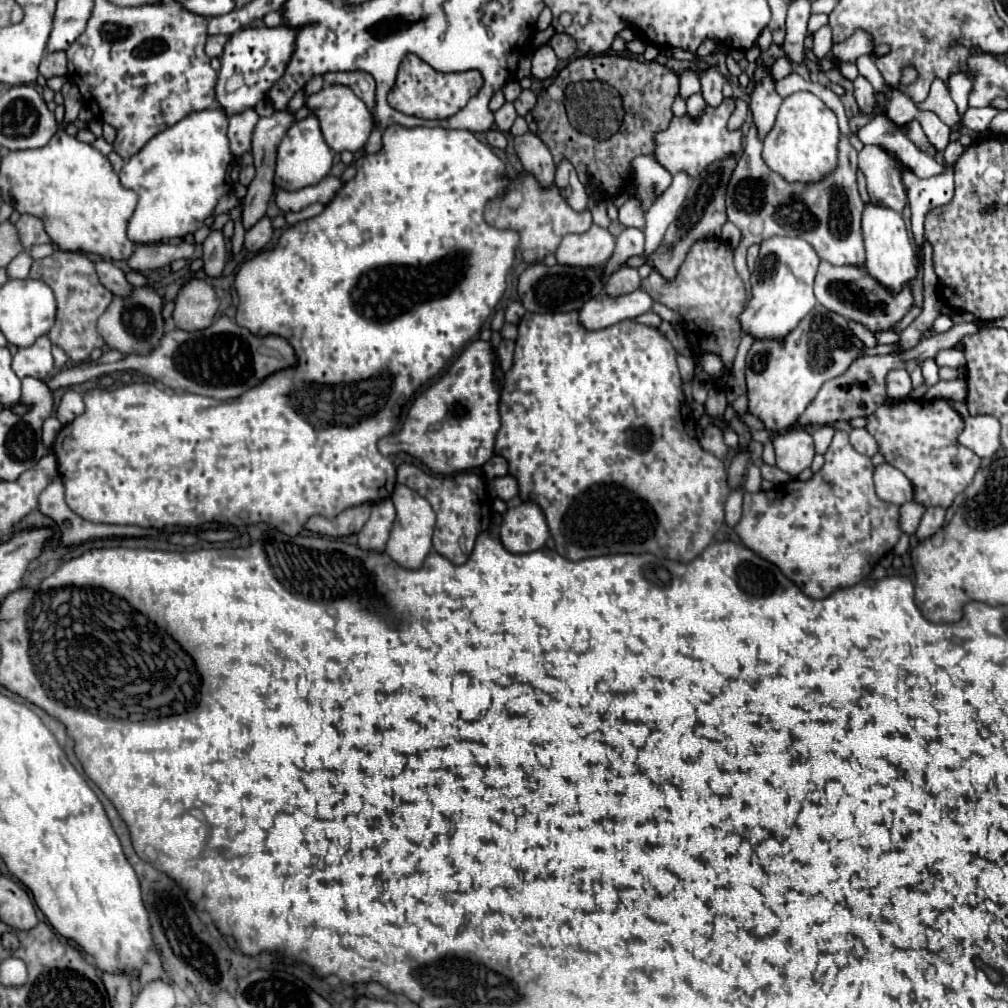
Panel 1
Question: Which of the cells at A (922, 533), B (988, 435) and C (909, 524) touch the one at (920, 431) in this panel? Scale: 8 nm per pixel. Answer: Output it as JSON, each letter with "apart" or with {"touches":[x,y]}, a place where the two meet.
{"A":{"touches":[936,506]},"B":{"touches":[964,445]},"C":{"touches":[919,503]}}

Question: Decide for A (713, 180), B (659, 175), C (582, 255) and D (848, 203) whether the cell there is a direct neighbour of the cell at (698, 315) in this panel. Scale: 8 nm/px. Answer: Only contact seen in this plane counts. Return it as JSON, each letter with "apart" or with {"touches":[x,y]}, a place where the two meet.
{"A":{"touches":[684,259]},"B":"apart","C":"apart","D":{"touches":[737,272]}}

